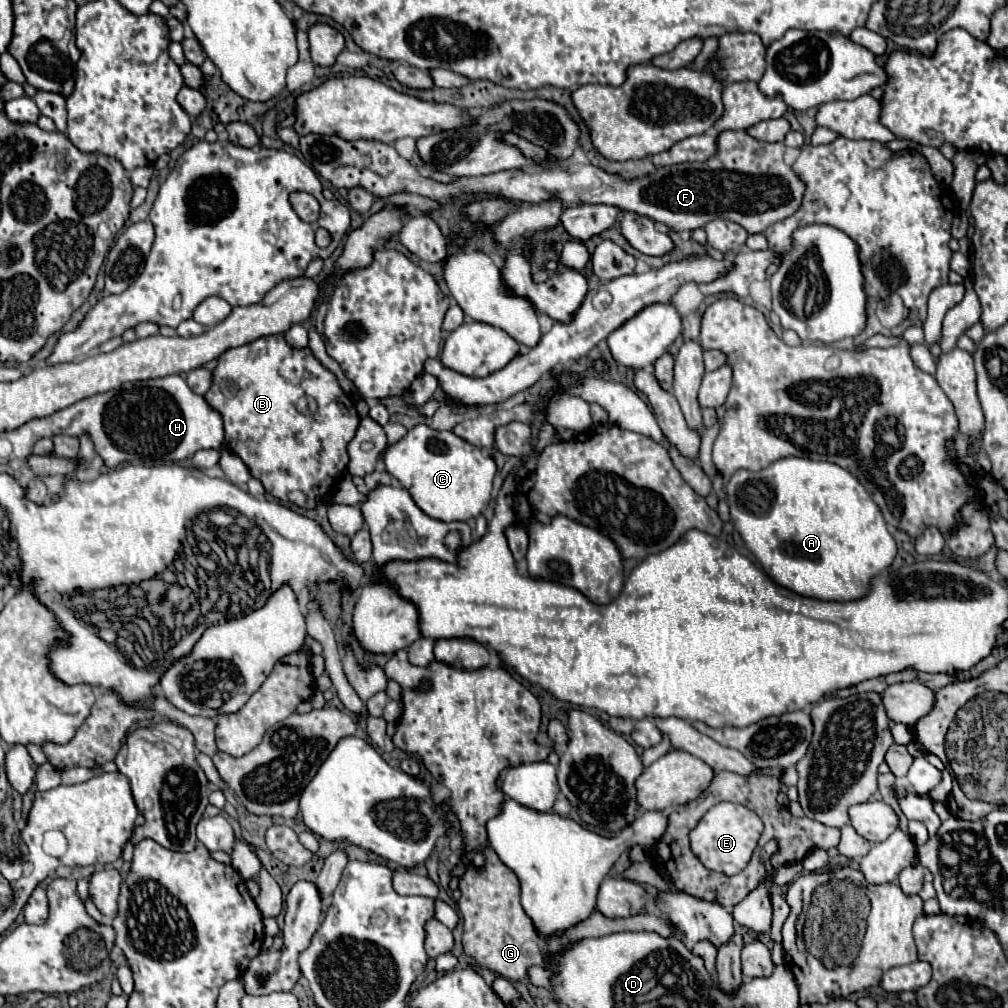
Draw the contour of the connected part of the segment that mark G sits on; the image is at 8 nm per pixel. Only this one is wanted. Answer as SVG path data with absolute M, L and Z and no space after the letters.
M486 846L482 854L486 858L484 866L476 868L474 864L468 864L466 872L460 878L462 898L458 902L458 908L462 914L462 926L464 926L462 946L464 946L464 952L470 958L474 958L482 968L488 968L494 974L508 978L510 982L522 982L528 976L530 966L542 966L546 962L546 956L562 954L570 944L584 938L606 936L606 934L626 932L626 930L632 930L632 932L650 930L650 932L658 932L660 936L674 934L672 924L666 920L666 916L658 912L644 910L628 918L608 918L608 916L602 916L598 910L594 910L590 918L568 928L562 936L544 938L520 906L520 884L514 872L510 872L510 868L506 868L498 860L496 852L490 846Z

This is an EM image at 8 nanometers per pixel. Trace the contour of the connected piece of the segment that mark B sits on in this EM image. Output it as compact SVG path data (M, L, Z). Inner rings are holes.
M282 334L264 336L238 348L228 348L218 358L218 366L212 372L212 386L204 394L204 400L222 416L224 446L242 458L250 474L264 484L268 494L306 510L314 508L318 502L328 502L322 498L330 498L336 490L336 482L346 474L346 446L354 438L360 416L352 398L338 386L336 376L314 358L310 348L290 348ZM302 396L316 400L316 412L298 412L296 404Z

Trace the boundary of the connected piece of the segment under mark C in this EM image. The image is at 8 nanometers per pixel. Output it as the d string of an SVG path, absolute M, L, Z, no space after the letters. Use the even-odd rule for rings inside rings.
M418 424L404 438L388 444L380 458L384 460L386 472L414 496L418 508L436 520L476 518L490 502L496 474L494 460L454 432L438 432L426 424Z

